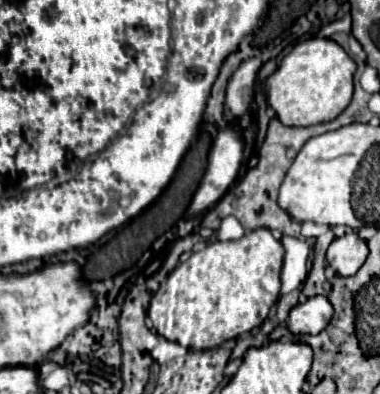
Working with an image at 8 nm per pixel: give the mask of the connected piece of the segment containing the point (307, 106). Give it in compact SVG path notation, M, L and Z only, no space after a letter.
M319 37L307 39L295 45L293 51L281 61L279 69L273 75L269 75L267 101L275 109L277 119L289 127L309 127L309 125L333 121L337 115L343 113L343 109L349 105L353 97L353 73L355 73L355 61L343 51L341 45L337 45L331 39L319 39Z

